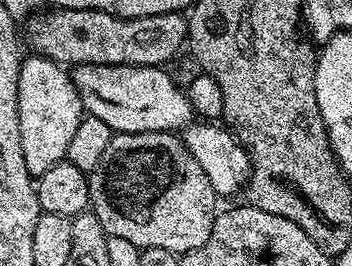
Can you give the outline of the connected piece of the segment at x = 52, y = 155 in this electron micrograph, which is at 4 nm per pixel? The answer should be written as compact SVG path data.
M45 56L23 57L18 77L18 111L24 164L28 164L28 172L32 175L48 172L48 168L65 159L68 144L84 117L82 101L67 67Z

